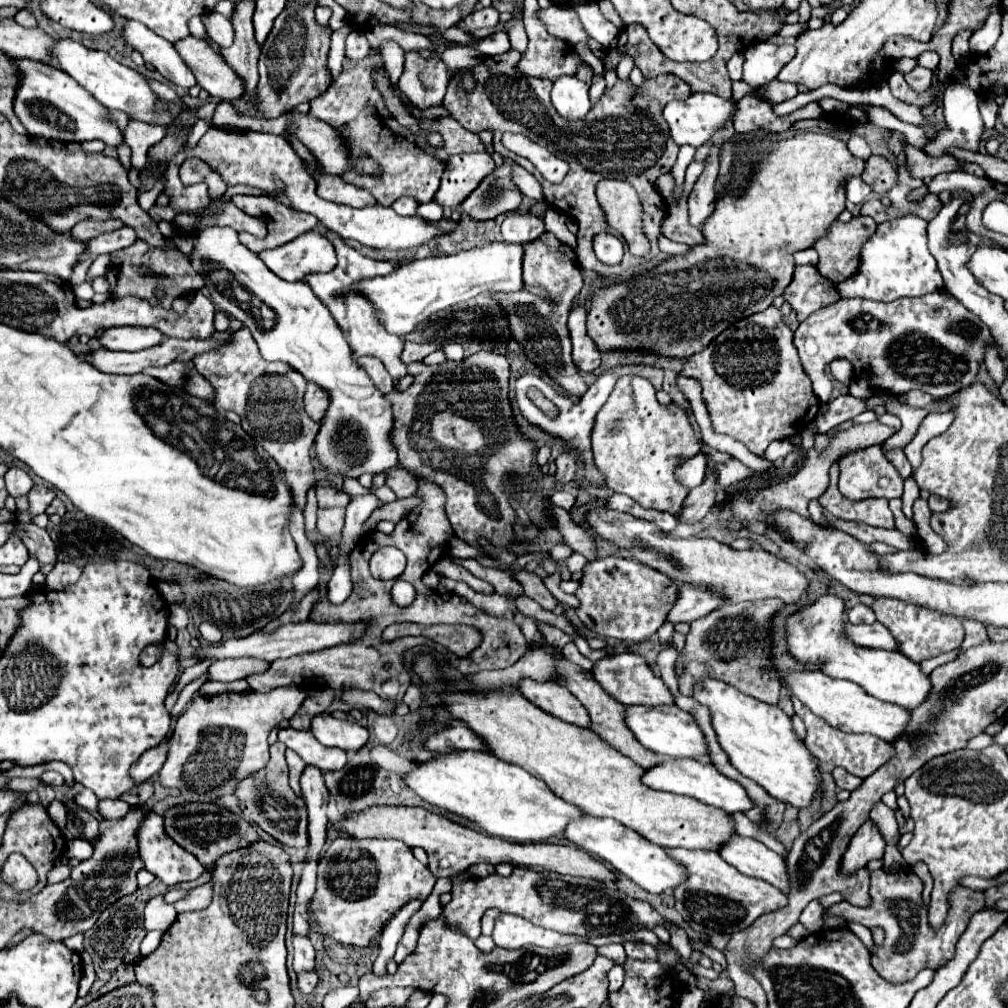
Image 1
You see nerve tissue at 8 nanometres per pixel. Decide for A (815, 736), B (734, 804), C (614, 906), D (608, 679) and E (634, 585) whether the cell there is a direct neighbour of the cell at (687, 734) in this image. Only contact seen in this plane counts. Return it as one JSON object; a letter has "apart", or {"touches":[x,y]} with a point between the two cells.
{"A":"apart","B":{"touches":[685,757]},"C":"apart","D":{"touches":[648,705]},"E":"apart"}

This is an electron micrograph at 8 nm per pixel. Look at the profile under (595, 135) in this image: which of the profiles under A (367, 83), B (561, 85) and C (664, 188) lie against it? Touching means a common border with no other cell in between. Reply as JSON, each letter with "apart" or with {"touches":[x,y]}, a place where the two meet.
{"A":{"touches":[463,125]},"B":{"touches":[557,110]},"C":{"touches":[656,188]}}

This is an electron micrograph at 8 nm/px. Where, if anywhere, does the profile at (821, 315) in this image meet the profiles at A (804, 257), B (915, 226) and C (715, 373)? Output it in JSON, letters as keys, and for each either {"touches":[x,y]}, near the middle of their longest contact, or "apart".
{"A":"apart","B":{"touches":[891,300]},"C":{"touches":[803,368]}}

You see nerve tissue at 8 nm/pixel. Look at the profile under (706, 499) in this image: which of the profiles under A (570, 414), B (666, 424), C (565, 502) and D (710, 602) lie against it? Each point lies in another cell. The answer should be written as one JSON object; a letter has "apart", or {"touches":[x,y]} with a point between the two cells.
{"A":"apart","B":{"touches":[683,502]},"C":"apart","D":"apart"}

